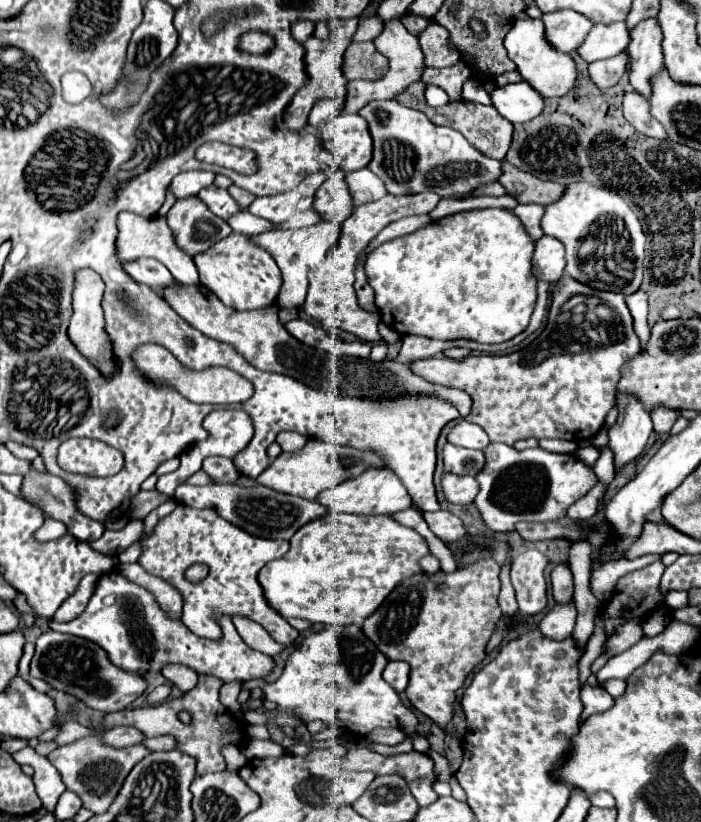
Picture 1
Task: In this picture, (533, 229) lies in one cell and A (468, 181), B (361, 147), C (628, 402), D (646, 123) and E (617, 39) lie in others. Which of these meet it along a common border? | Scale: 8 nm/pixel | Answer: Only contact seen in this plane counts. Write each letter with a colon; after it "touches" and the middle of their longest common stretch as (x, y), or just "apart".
A: apart
B: apart
C: apart
D: apart
E: apart

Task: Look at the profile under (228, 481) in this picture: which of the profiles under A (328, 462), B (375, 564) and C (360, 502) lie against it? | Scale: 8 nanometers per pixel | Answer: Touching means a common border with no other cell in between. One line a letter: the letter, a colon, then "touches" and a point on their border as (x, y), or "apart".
A: touches (286, 493)
B: touches (306, 523)
C: touches (323, 504)

